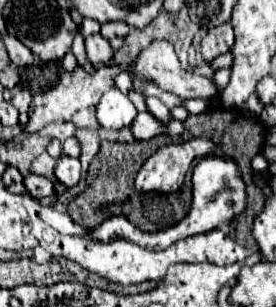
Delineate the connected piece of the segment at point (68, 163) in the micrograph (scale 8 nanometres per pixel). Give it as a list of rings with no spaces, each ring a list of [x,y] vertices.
[[[62,157],[62,159],[58,159],[54,175],[56,175],[56,179],[62,185],[74,187],[80,181],[80,161],[74,159],[74,157]]]

